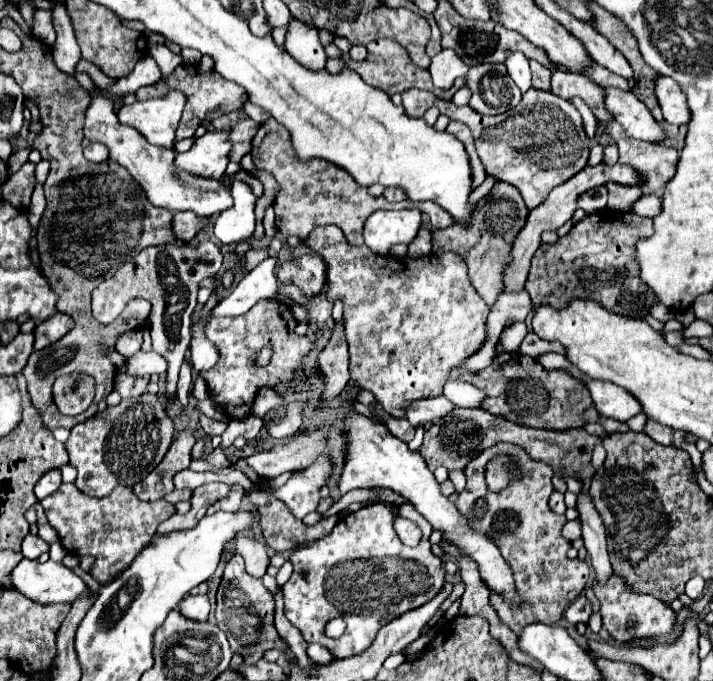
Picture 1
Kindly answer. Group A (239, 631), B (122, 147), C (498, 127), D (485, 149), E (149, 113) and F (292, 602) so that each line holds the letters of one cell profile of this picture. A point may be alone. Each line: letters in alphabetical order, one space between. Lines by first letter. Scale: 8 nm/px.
A
B
C D
E
F

